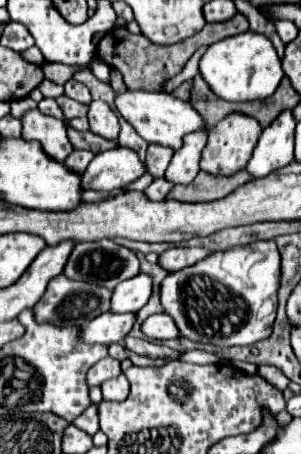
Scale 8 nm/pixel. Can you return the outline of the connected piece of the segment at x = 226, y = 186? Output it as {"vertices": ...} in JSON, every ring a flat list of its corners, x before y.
{"vertices":[[200,171,194,179,194,183,186,187,174,187,166,199,182,201,182,203,206,203,216,201,226,195,230,195,236,187,248,183,252,177,246,171,238,171,238,175,232,175,230,179,214,179,214,175,206,175]]}

